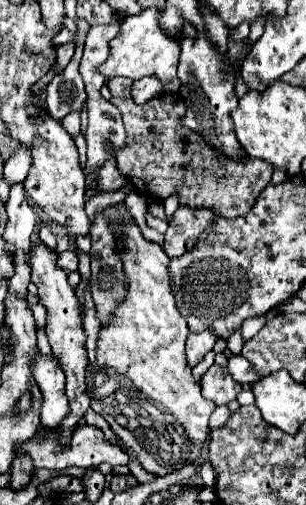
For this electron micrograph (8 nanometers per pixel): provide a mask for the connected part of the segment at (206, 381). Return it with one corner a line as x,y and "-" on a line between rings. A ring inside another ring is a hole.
213,365
201,377
201,385
203,385
203,397
211,399
215,405
229,405
243,391
243,387
237,381
233,381
227,367
221,365

